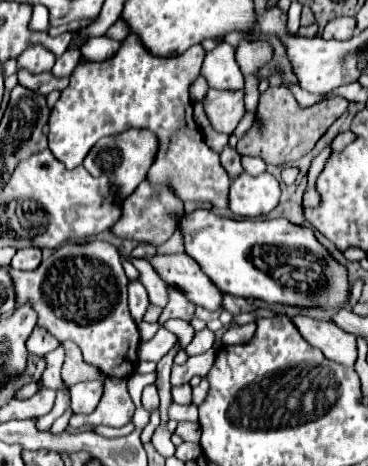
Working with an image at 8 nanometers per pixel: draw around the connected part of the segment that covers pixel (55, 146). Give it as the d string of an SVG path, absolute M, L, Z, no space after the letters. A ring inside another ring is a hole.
M130 32L114 58L104 60L104 62L86 62L86 64L76 66L76 70L70 76L70 84L62 90L50 114L50 132L48 132L50 152L60 162L64 162L68 168L76 168L82 164L86 152L102 136L114 136L128 128L146 128L146 130L152 130L158 138L158 152L148 170L148 182L152 186L168 186L182 202L202 200L202 202L210 202L212 208L226 208L230 178L220 162L218 152L214 152L206 144L202 128L194 122L192 102L188 94L192 82L200 74L202 60L204 60L204 48L200 44L192 46L180 56L160 58L160 56L154 56L150 50L146 50L146 46L142 44L136 32Z

